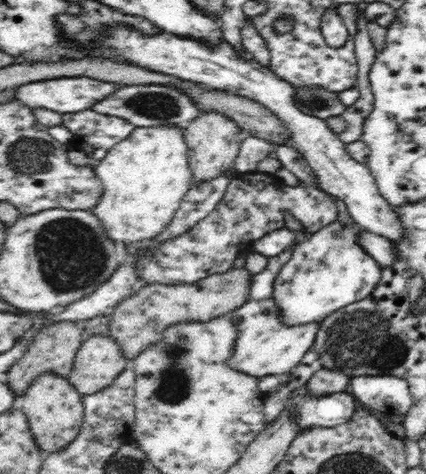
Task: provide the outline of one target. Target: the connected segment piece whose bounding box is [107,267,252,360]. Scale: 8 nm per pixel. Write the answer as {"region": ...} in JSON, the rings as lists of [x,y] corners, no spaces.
{"region":[[[242,267],[207,276],[192,284],[146,283],[138,292],[126,297],[109,312],[107,336],[118,343],[128,360],[132,360],[143,350],[160,342],[164,330],[172,324],[208,322],[242,306],[250,300],[251,276],[251,272]]]}

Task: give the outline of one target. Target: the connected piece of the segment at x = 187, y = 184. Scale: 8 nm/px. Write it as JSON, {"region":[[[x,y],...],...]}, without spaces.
{"region":[[[168,124],[168,126],[135,127],[132,134],[114,145],[106,156],[91,166],[93,173],[102,184],[102,196],[91,210],[101,222],[103,231],[116,244],[135,246],[157,237],[174,218],[180,208],[184,196],[193,185],[187,157],[187,142],[183,137],[184,126]]]}

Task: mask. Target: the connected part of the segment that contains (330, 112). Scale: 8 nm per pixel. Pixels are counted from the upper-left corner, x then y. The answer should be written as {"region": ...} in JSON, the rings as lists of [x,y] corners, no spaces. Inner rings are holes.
{"region":[[[294,87],[296,91],[296,105],[310,116],[326,119],[341,115],[348,108],[339,99],[336,92],[328,92],[323,88]]]}

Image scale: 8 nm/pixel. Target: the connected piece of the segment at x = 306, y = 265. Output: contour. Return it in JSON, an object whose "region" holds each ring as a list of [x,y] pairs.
{"region":[[[334,220],[328,226],[320,228],[303,240],[292,250],[290,260],[283,264],[274,279],[273,298],[279,308],[279,319],[287,326],[300,326],[308,322],[320,322],[331,312],[347,304],[362,300],[374,290],[381,277],[381,267],[359,244],[357,232],[360,227],[344,226]]]}

